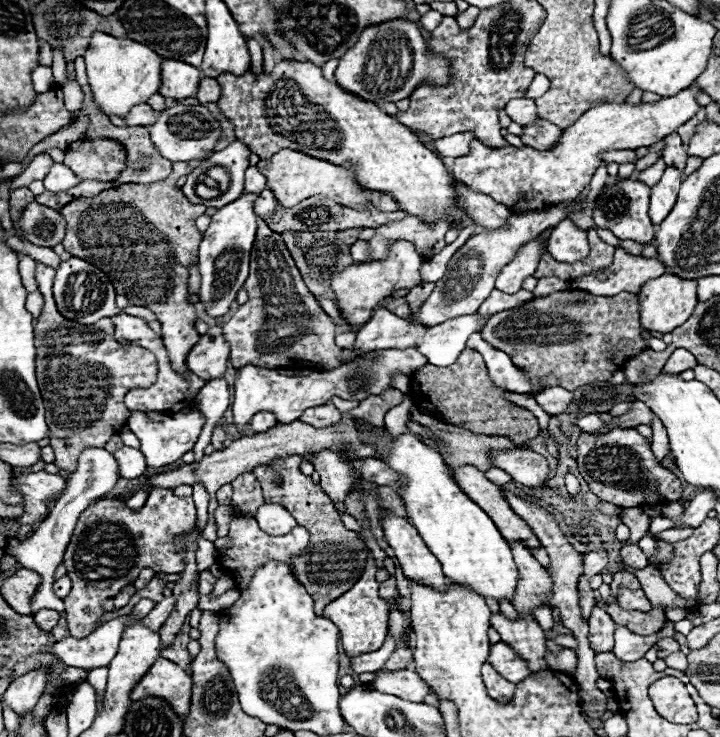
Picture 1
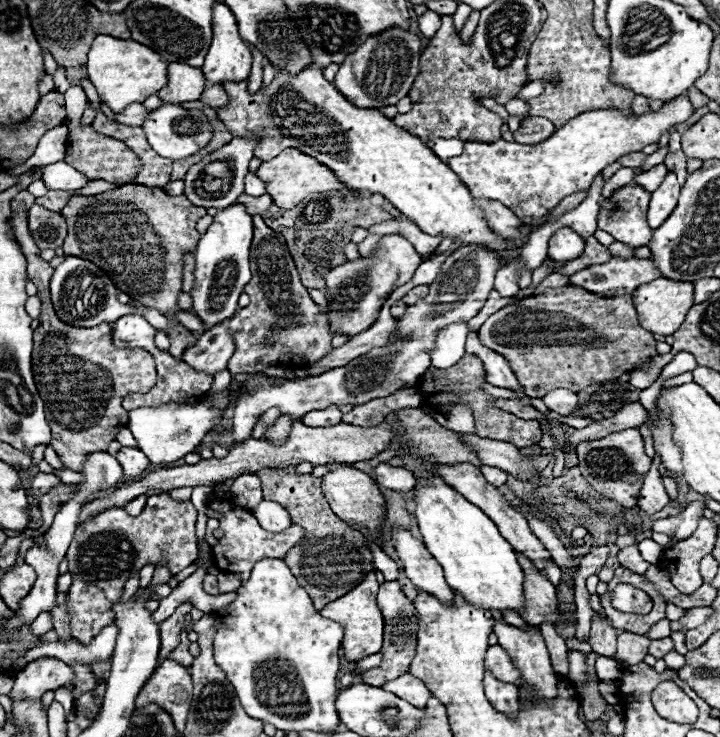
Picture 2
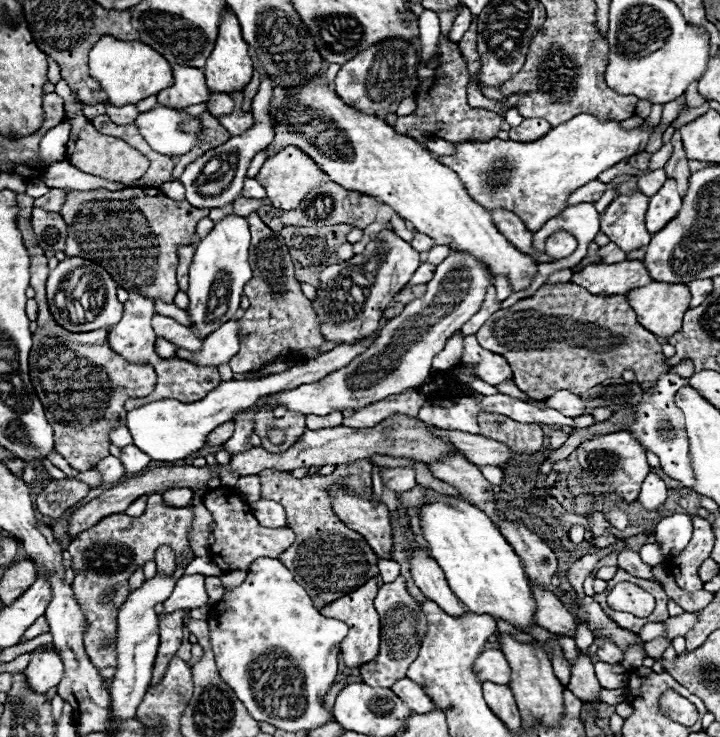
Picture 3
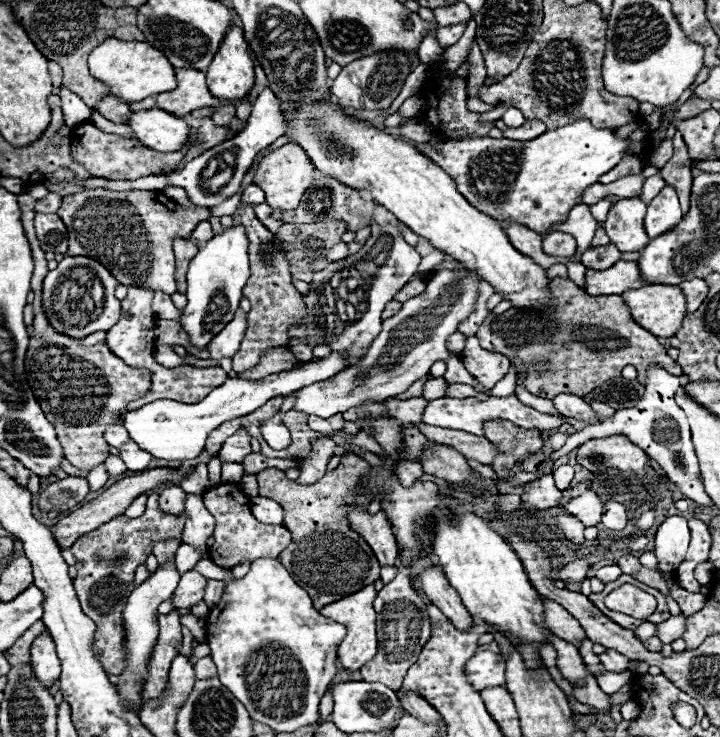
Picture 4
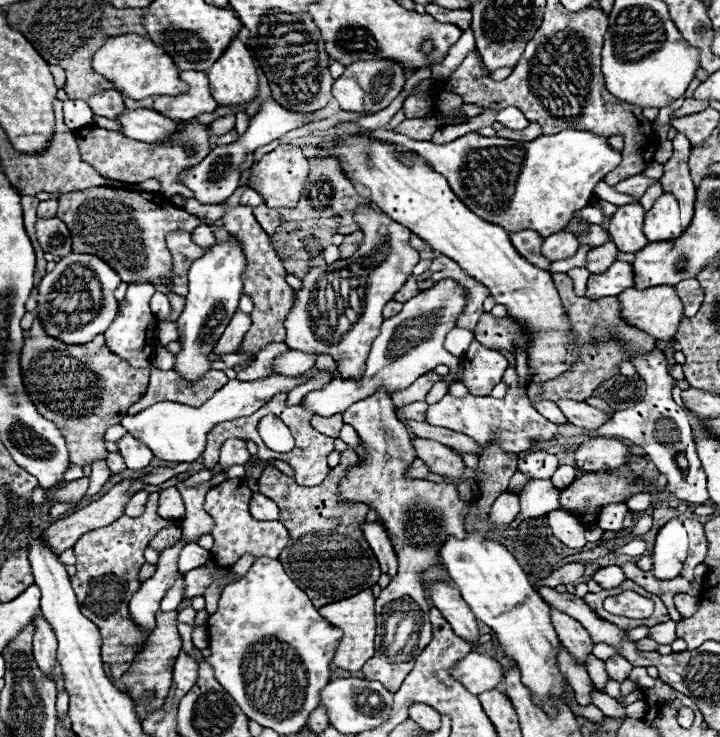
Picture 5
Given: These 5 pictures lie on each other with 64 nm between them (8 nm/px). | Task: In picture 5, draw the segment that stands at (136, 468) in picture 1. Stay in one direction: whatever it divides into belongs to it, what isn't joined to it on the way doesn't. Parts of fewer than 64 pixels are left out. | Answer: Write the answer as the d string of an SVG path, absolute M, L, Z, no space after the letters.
M126 434L120 442L118 442L120 454L126 460L126 466L130 470L142 470L150 464L150 460L154 458L152 452L146 452L146 446L140 444L136 438L132 438L130 434Z

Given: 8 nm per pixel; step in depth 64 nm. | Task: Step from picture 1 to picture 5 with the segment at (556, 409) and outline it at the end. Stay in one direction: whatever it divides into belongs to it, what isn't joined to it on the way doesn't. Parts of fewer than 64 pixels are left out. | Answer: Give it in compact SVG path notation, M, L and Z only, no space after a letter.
M562 398L556 404L564 412L568 422L572 422L580 428L598 428L606 420L610 420L610 416L612 416L612 412L606 414L602 410L596 410L594 406L590 406L586 402L576 402L576 400L570 400L570 398Z

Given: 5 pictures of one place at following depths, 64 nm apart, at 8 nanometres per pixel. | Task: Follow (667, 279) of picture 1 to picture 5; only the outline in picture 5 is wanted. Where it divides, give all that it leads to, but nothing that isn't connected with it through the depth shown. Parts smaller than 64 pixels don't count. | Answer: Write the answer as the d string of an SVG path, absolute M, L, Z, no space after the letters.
M656 286L646 290L628 288L618 294L624 320L654 336L656 340L672 340L680 318L684 316L684 306L674 286Z

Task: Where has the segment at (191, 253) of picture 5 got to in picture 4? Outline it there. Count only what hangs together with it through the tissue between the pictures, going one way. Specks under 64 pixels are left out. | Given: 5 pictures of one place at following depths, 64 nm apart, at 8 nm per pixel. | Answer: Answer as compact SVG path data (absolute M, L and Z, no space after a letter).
M176 238L174 240L174 254L176 254L176 284L178 284L178 292L186 292L186 270L190 260L196 256L198 246L190 240L182 240Z

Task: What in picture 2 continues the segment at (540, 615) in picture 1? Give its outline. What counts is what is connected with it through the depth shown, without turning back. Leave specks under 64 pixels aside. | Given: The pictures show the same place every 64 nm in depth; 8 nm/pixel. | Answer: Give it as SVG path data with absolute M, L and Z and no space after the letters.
M542 622L540 624L540 630L542 630L542 636L546 640L546 646L548 646L548 652L550 652L550 660L552 660L554 672L558 676L564 676L566 678L566 674L568 674L568 662L566 662L568 648L564 644L564 638L554 632L552 622Z

